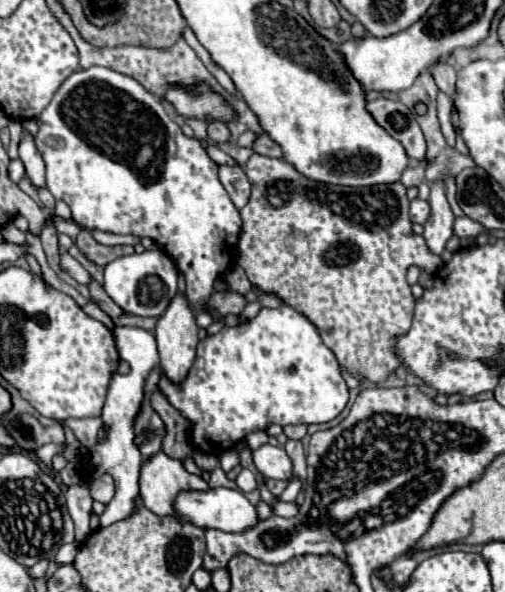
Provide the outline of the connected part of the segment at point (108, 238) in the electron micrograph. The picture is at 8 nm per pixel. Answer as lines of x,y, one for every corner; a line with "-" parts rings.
91,229
91,235
101,245
137,245
141,241
139,237
115,235
115,233
105,233
105,231
95,231
95,229

